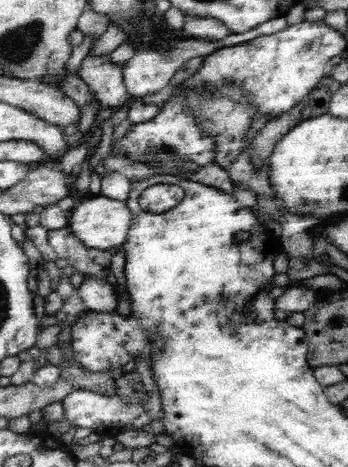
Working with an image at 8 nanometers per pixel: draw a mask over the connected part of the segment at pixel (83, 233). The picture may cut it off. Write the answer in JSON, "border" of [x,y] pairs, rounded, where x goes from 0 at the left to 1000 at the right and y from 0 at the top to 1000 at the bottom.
{"border":[[[284,415],[253,420],[224,433],[198,456],[195,484],[204,488],[210,503],[224,507],[253,531],[313,535],[359,520],[376,475],[379,452],[368,445],[362,430],[319,426]]]}

